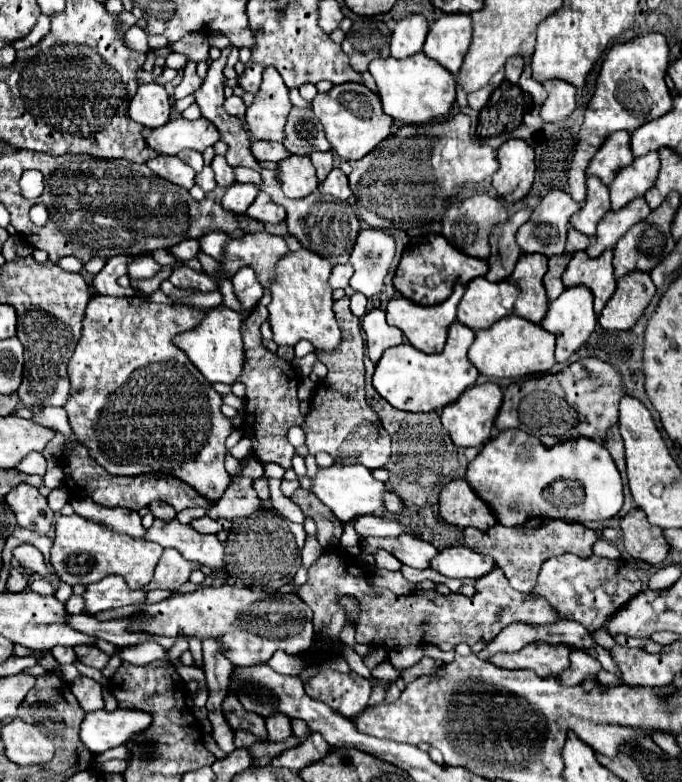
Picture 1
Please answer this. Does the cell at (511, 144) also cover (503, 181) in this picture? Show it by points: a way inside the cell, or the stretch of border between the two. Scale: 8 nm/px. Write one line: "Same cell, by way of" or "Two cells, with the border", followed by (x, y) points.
Same cell, by way of (506, 181)

